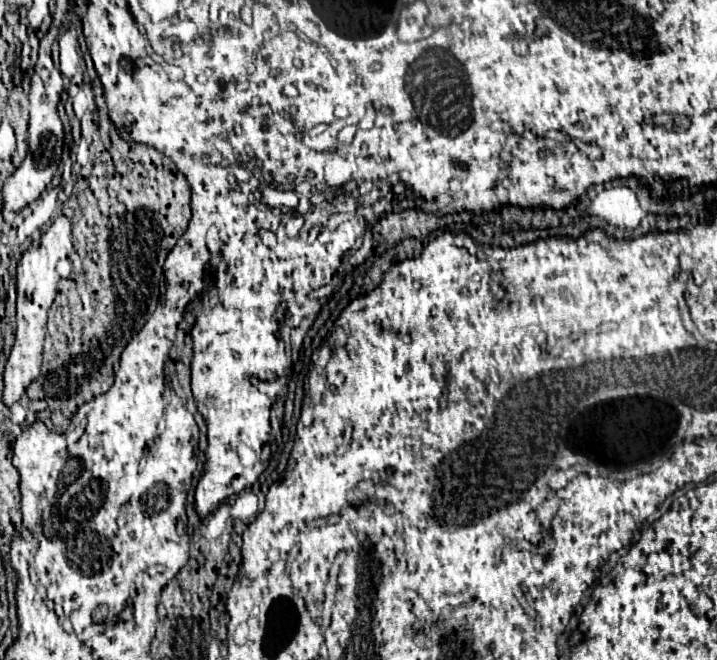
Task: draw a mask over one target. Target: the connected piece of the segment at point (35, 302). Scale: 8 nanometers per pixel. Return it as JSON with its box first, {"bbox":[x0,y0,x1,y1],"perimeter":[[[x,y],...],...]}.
{"bbox":[2,216,72,408],"perimeter":[[[58,216],[52,226],[42,234],[42,242],[38,250],[28,250],[22,254],[18,262],[18,276],[16,276],[16,340],[12,346],[12,352],[8,356],[6,368],[4,368],[4,394],[2,400],[10,408],[20,400],[20,396],[26,392],[30,382],[34,382],[40,376],[40,364],[42,364],[42,346],[46,336],[46,316],[52,306],[52,300],[56,296],[56,284],[60,280],[56,272],[56,262],[72,252],[72,232],[70,232],[70,220],[66,216]]]}

